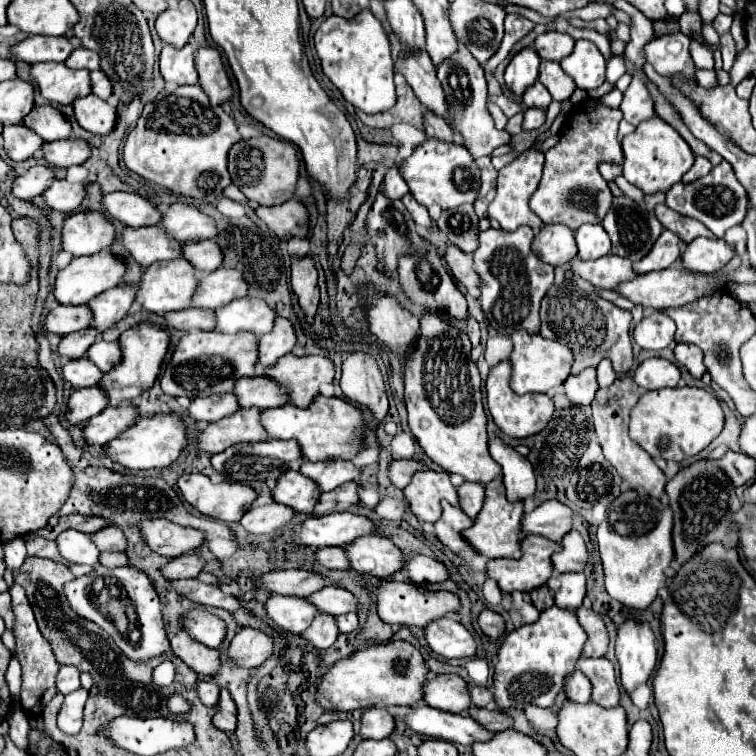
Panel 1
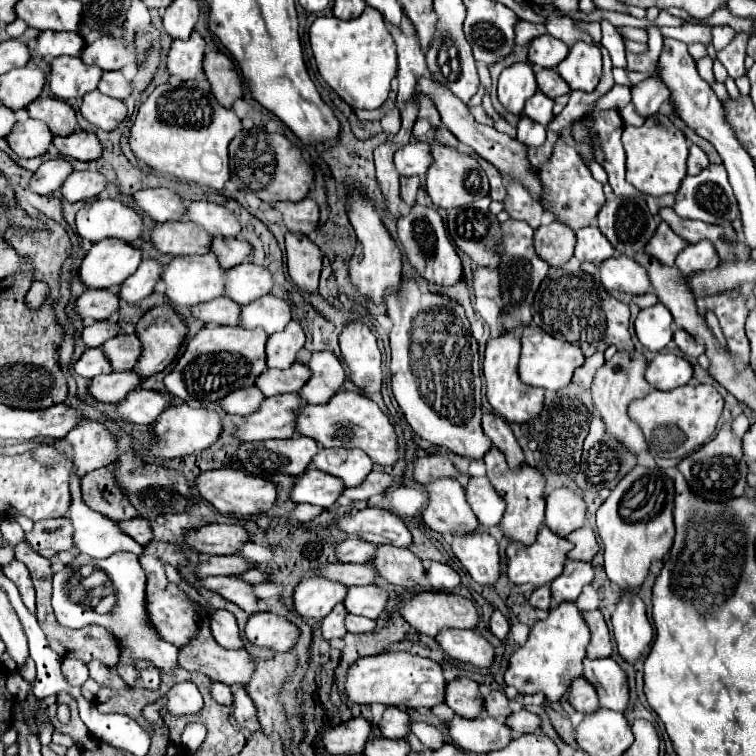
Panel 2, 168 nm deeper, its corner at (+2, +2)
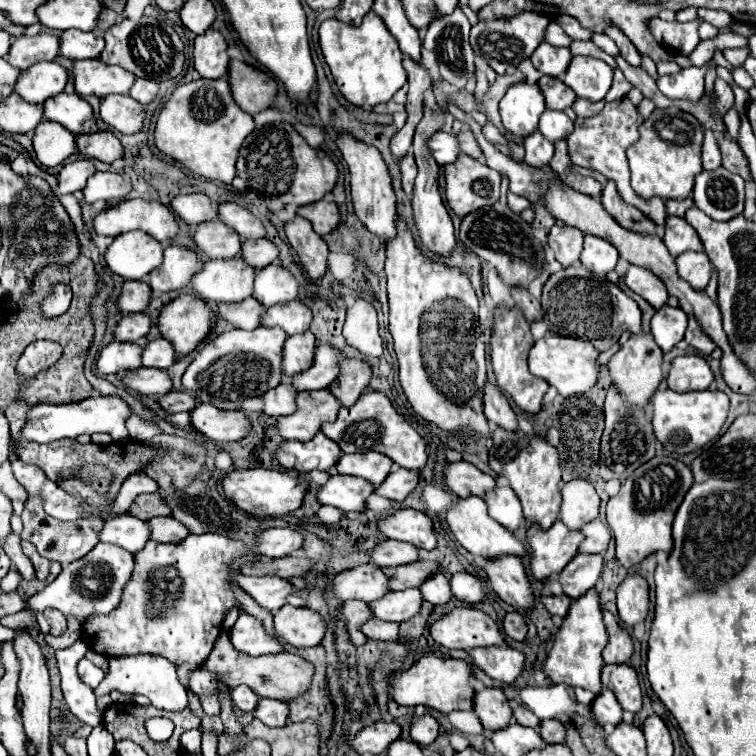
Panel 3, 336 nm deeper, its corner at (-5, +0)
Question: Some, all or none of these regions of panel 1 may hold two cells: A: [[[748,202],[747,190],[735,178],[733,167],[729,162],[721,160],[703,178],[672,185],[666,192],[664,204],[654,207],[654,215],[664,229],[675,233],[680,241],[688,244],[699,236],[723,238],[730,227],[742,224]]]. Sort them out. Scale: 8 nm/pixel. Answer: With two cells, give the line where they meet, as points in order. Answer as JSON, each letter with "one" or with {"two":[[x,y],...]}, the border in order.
{"A":{"two":[[663,204],[666,204],[680,214],[696,218],[716,237]]}}

